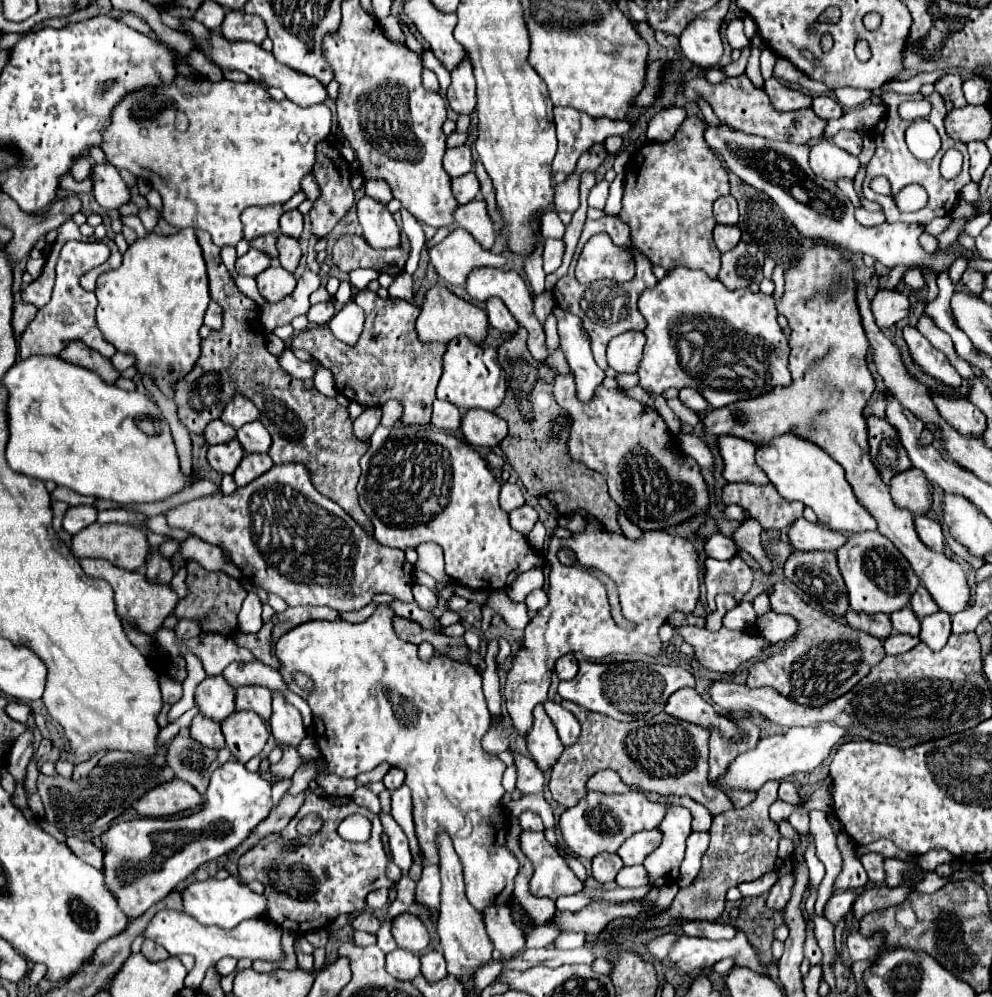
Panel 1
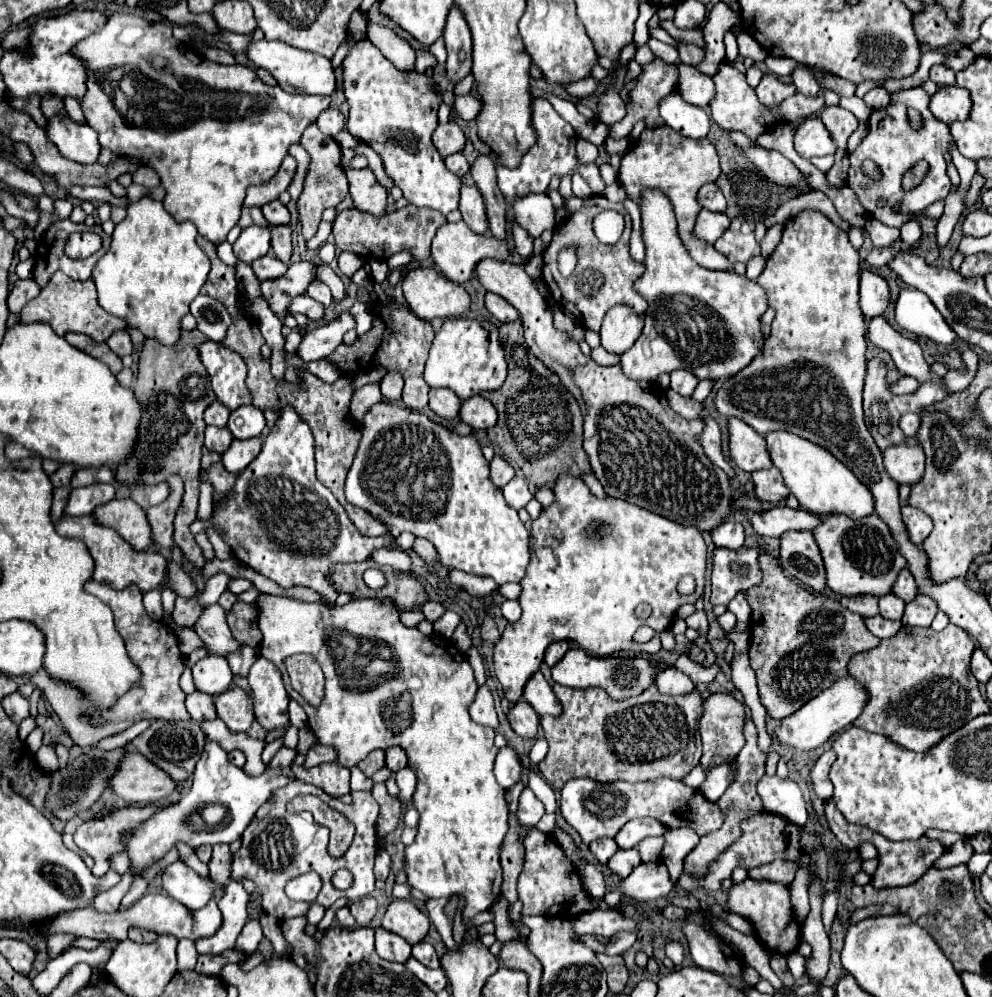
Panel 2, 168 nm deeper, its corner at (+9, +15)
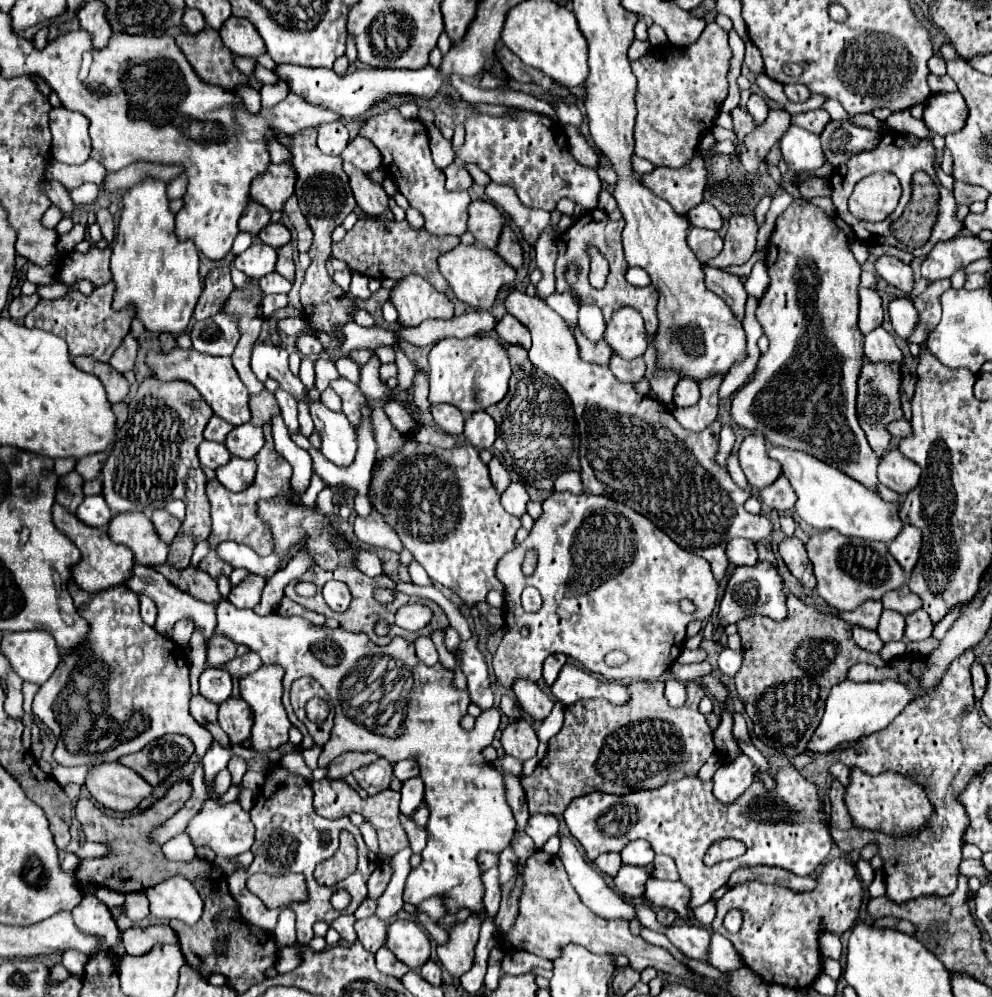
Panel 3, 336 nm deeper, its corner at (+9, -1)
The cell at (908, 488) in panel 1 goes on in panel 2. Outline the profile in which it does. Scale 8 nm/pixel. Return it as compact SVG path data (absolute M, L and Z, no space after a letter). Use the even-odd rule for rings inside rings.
M894 444L884 450L884 468L898 484L914 484L924 474L924 450L918 444Z

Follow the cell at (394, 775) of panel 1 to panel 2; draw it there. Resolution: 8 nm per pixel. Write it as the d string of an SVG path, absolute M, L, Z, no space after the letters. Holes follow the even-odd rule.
M392 746L386 750L386 766L392 770L392 772L398 772L400 768L406 768L408 764L408 756L404 750L400 750L398 746Z

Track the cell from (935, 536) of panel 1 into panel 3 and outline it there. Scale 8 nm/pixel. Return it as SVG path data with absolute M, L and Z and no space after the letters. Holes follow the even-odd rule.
M904 526L902 532L894 538L894 542L888 548L892 556L898 560L898 564L904 568L904 572L910 574L920 558L922 532L916 526Z

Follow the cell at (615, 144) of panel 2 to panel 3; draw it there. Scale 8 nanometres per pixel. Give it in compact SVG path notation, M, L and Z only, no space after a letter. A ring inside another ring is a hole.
M520 110L512 116L506 118L492 118L484 114L474 114L472 118L466 120L466 142L464 146L456 152L456 156L462 162L472 162L478 168L482 168L492 182L496 184L506 184L514 188L518 194L520 202L524 202L528 208L542 208L542 210L554 210L560 198L570 198L576 204L582 204L586 210L592 210L598 206L598 194L602 190L602 180L598 176L596 168L582 166L568 150L568 140L564 128L550 120L548 116L536 114L536 112L526 112Z

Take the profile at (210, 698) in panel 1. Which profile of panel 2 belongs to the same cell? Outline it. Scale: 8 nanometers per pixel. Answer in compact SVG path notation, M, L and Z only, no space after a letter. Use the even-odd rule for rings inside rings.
M204 656L192 666L192 674L196 688L212 696L224 692L232 682L232 672L224 656Z

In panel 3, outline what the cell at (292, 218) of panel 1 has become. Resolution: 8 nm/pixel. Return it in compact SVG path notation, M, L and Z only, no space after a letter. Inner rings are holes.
M270 222L266 228L260 230L258 238L260 238L264 244L272 246L272 248L280 248L280 246L284 246L284 244L290 242L290 230L288 230L284 224L280 224L280 222L276 222L276 224Z

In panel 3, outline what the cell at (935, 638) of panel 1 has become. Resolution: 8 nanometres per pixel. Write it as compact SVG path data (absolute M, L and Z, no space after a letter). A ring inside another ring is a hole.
M916 610L906 616L906 630L904 630L906 640L910 642L926 640L932 636L932 630L934 630L934 622L924 610Z

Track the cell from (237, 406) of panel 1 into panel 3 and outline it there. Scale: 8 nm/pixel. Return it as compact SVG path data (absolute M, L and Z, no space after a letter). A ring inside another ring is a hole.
M176 348L168 356L166 354L154 354L150 352L146 358L146 364L150 366L152 374L160 380L186 380L204 396L208 406L214 410L216 416L224 418L232 426L240 426L244 422L250 422L250 410L248 410L248 390L244 388L242 380L236 376L236 370L230 362L230 358L214 358L202 352L196 352L194 348L182 350Z

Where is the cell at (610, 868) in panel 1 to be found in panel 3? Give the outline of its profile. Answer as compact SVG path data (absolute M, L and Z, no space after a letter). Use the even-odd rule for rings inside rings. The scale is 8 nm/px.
M604 854L604 856L598 856L594 860L594 864L608 876L616 876L616 872L620 870L622 866L622 860L620 860L620 854Z

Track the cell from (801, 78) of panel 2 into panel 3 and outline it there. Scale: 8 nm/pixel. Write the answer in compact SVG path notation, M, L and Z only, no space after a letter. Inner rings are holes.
M788 84L784 86L784 92L790 102L806 102L810 98L810 90L804 84Z

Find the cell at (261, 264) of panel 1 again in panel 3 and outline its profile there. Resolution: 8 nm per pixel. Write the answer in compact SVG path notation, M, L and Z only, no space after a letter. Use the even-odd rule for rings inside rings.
M254 242L246 252L234 258L234 266L244 272L246 276L260 280L262 276L270 274L276 266L276 250L268 248L266 244Z

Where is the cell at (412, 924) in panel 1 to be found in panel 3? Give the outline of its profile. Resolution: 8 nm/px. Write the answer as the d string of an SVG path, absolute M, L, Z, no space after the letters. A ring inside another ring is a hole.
M396 920L388 926L386 946L406 966L420 968L430 958L430 940L414 920Z

